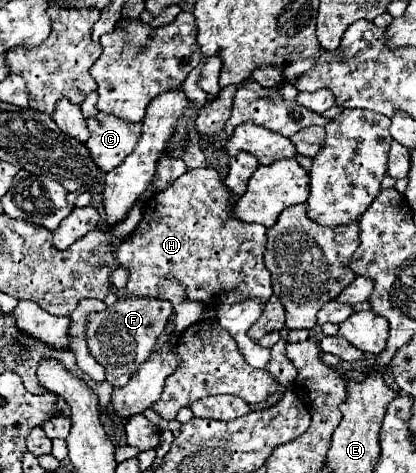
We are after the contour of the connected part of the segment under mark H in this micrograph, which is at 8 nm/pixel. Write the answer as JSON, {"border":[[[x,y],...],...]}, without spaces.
{"border":[[[210,167],[190,169],[188,173],[178,177],[178,181],[174,181],[168,189],[148,199],[140,225],[116,249],[118,265],[128,271],[126,295],[158,297],[162,281],[176,279],[180,287],[184,287],[188,299],[200,301],[208,309],[216,309],[220,305],[234,305],[244,299],[258,299],[260,303],[266,303],[272,295],[270,271],[264,265],[268,229],[260,223],[236,221],[236,217],[230,215],[230,209],[230,191],[222,183],[218,171]]]}

